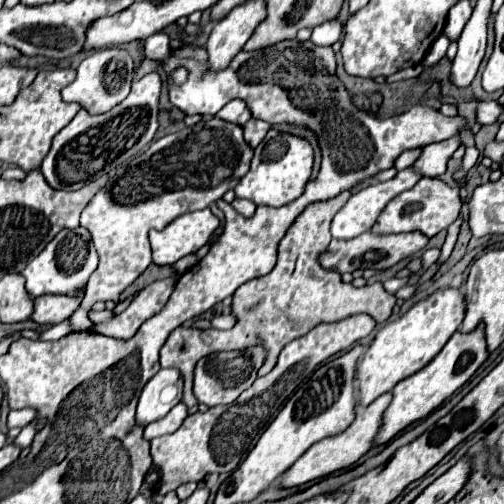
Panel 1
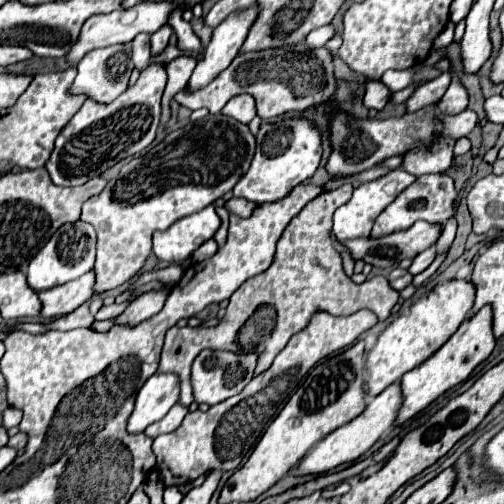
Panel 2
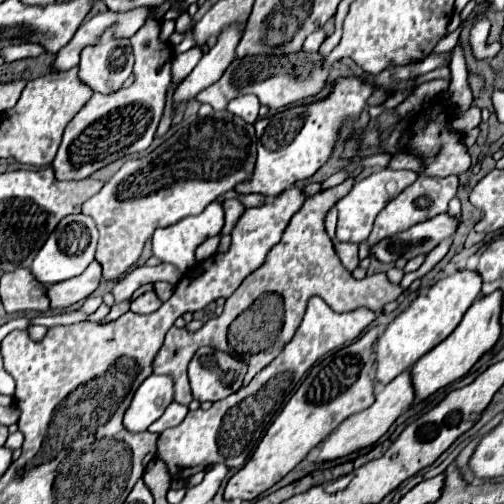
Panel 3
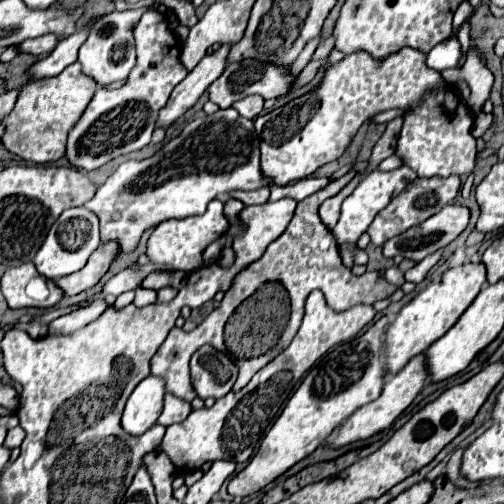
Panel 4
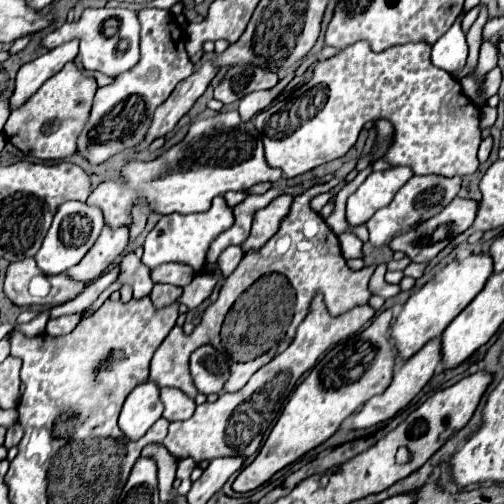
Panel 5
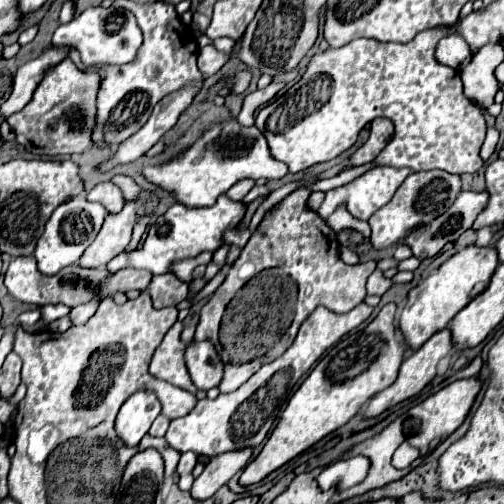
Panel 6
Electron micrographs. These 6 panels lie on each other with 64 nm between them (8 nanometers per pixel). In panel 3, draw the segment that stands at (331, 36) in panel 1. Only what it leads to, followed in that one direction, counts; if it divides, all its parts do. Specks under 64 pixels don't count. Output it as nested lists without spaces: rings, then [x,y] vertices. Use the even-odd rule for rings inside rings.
[[[318,30],[318,32],[310,34],[310,36],[306,38],[306,42],[304,42],[304,52],[308,52],[308,54],[318,52],[318,48],[320,48],[320,44],[322,44],[322,40],[324,40],[324,38],[326,38],[326,36],[324,36],[324,32],[322,32],[322,30]]]

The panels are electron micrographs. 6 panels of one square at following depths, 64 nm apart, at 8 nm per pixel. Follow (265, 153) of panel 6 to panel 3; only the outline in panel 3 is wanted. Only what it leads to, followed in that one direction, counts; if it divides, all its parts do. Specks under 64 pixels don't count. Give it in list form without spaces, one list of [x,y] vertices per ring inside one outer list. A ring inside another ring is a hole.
[[[228,110],[196,118],[188,126],[182,126],[146,158],[124,162],[104,188],[82,206],[82,212],[92,216],[100,230],[96,258],[104,268],[102,278],[116,280],[126,274],[140,258],[144,242],[156,228],[200,214],[218,196],[248,180],[254,168],[254,126]]]

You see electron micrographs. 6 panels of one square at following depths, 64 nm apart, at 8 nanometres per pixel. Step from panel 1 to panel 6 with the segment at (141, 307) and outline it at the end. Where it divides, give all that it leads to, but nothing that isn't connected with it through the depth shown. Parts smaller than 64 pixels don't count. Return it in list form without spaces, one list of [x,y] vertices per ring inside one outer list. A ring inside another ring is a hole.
[[[16,256],[16,258],[12,258],[12,262],[6,270],[4,284],[10,292],[10,296],[20,300],[20,302],[28,302],[28,304],[36,304],[36,306],[58,304],[58,302],[62,302],[66,306],[78,306],[78,304],[86,304],[94,298],[104,300],[108,296],[114,296],[116,292],[126,294],[128,290],[144,290],[148,286],[150,278],[152,278],[152,272],[132,270],[130,267],[122,268],[118,272],[110,274],[106,266],[84,268],[80,264],[70,264],[54,276],[44,276],[38,272],[34,256]]]

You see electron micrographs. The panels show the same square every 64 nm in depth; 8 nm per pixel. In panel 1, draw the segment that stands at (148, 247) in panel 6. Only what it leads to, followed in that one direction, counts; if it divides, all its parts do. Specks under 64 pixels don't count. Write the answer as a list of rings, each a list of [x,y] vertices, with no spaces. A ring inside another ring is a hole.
[[[206,208],[172,220],[172,224],[164,230],[152,230],[152,260],[160,266],[170,266],[180,258],[194,254],[210,240],[218,226],[218,218],[210,212],[210,208]]]

